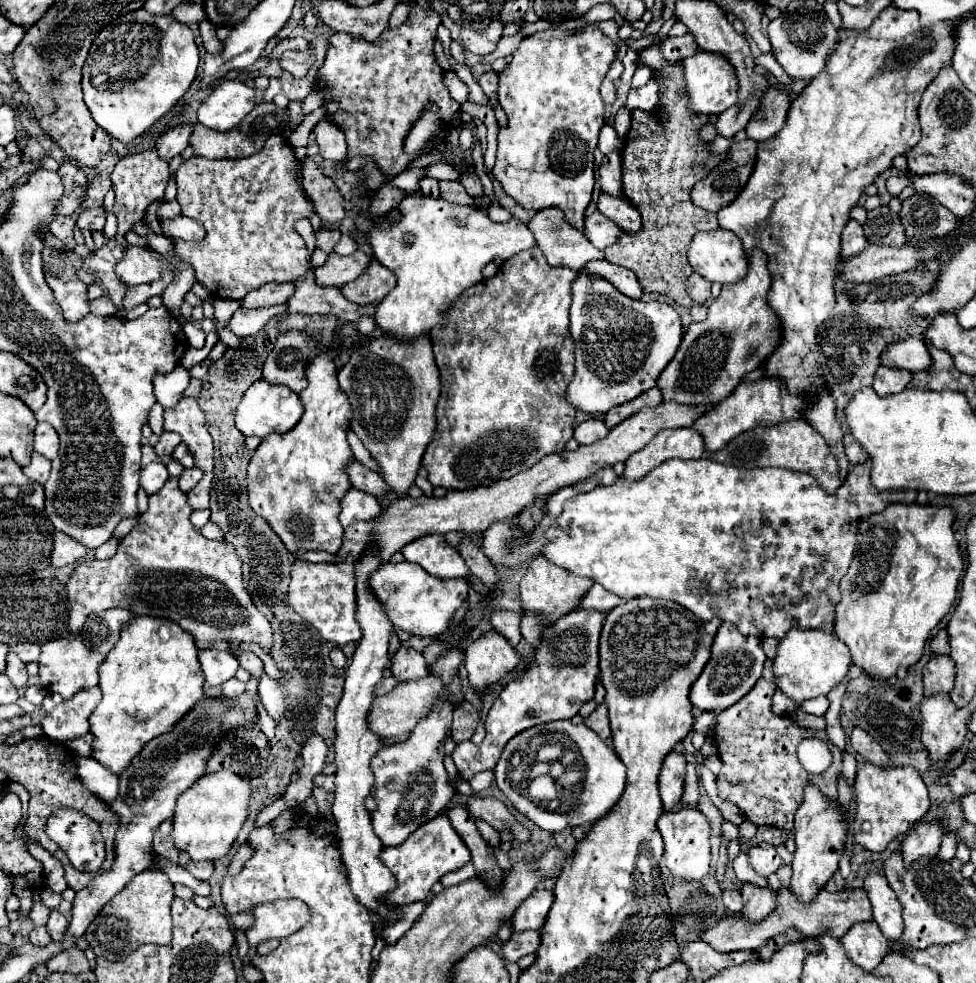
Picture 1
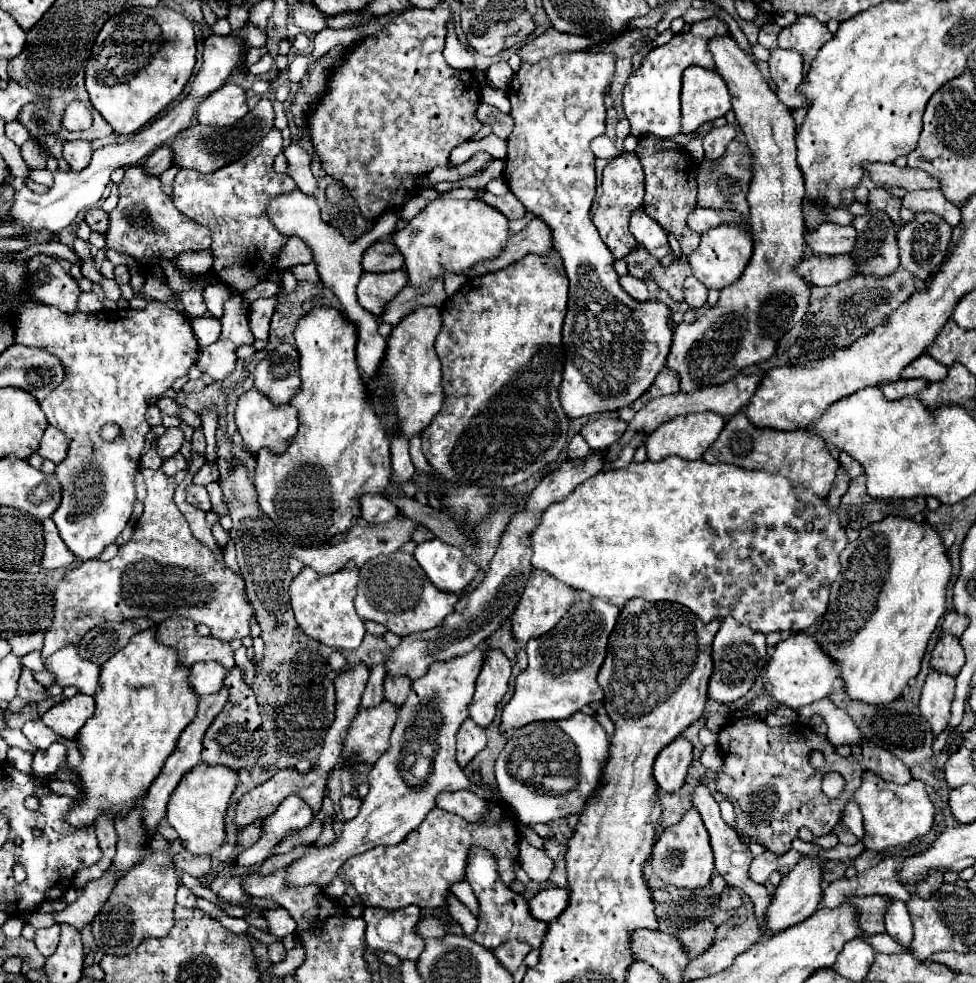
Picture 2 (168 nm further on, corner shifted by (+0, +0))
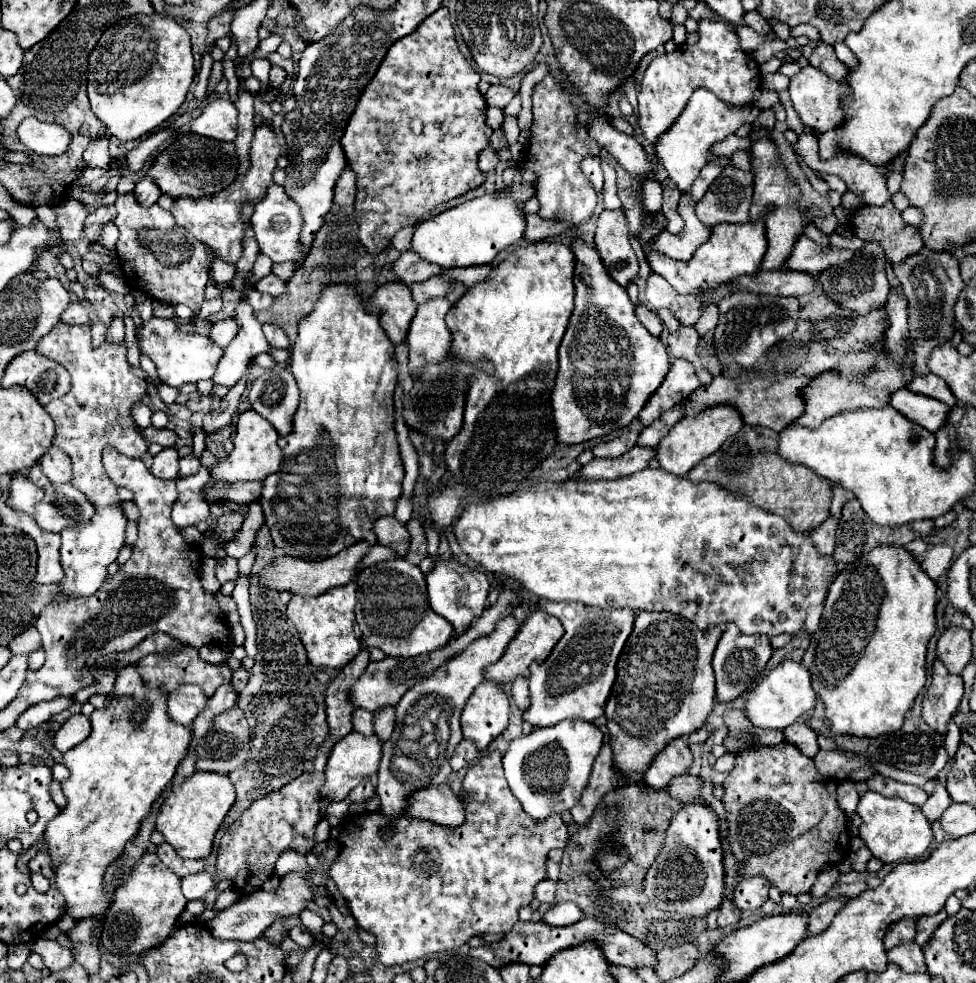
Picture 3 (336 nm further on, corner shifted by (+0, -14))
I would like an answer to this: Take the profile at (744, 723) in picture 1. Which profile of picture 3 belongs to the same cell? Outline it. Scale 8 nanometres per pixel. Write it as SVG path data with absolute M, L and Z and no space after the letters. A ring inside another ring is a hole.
M782 742L778 746L742 750L736 770L726 776L722 788L722 804L728 816L728 840L740 864L740 874L764 876L770 884L776 884L780 892L790 892L796 896L812 888L822 866L846 858L850 848L850 836L846 832L848 818L836 802L836 782L824 778L816 770L814 760L804 756L794 744Z

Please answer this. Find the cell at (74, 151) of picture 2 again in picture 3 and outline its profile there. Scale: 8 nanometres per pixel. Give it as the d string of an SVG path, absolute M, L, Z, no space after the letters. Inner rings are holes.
M96 140L90 142L90 146L84 150L84 164L86 168L106 168L110 164L108 154L108 140Z

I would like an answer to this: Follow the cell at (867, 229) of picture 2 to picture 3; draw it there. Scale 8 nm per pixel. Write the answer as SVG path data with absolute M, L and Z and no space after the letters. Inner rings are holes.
M866 240L862 250L854 252L854 258L850 262L844 262L840 266L836 266L834 270L826 270L818 276L822 290L828 298L832 298L834 302L838 302L842 308L846 310L854 310L858 314L866 314L878 306L886 304L888 292L890 292L890 284L886 278L886 254L880 248L880 244L876 244L876 240Z

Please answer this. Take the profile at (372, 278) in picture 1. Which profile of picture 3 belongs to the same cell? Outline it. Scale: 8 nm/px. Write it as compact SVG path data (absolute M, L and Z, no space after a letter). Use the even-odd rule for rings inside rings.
M386 282L372 298L364 304L368 312L376 312L380 316L380 326L386 332L386 336L398 346L404 342L404 336L408 332L408 324L412 316L416 314L416 302L412 300L410 288L402 282Z

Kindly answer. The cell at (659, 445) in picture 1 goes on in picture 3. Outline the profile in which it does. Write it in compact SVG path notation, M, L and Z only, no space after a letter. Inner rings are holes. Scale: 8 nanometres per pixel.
M730 406L708 408L696 416L686 416L672 426L672 430L668 432L668 436L664 436L664 440L660 440L660 444L656 446L656 460L660 468L664 468L666 472L672 472L676 476L686 476L696 464L700 464L700 460L716 452L724 444L724 440L734 436L740 428L742 428L742 418Z

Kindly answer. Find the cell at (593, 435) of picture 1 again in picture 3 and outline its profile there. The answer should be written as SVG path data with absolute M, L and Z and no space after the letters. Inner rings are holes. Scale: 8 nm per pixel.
M628 432L628 436L618 436L618 438L614 438L614 440L596 444L596 446L592 448L592 452L594 452L596 458L618 458L618 456L622 456L624 452L628 452L630 448L634 448L636 440L638 440L638 434L636 434L636 432Z

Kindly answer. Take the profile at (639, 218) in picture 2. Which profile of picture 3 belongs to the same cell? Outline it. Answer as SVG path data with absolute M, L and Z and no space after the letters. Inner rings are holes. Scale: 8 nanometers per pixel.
M648 216L648 220L642 218L640 228L636 232L636 238L640 240L640 246L642 246L642 252L646 256L650 270L660 274L664 280L668 280L678 294L698 296L706 304L712 304L710 296L712 296L712 292L716 292L716 288L722 288L724 284L732 284L732 280L736 280L740 276L756 274L760 268L760 262L762 262L762 256L766 252L766 234L764 234L764 224L760 224L760 222L714 226L710 240L706 244L702 244L696 250L696 256L686 262L672 260L660 252L652 252L652 240L656 240L656 236L660 232L662 230L656 226L654 216Z

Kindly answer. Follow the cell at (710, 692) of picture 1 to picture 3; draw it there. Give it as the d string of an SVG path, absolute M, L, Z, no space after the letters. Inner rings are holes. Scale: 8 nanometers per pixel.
M726 624L726 630L718 642L718 648L714 652L714 660L712 660L712 668L716 672L716 698L718 702L726 704L730 700L736 700L738 696L742 696L750 682L754 682L758 678L758 672L762 672L762 668L766 666L766 662L772 656L772 648L766 636L746 636L742 634L736 624Z

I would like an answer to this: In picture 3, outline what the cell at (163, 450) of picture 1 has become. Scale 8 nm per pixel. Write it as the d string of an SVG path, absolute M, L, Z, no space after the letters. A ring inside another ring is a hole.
M164 448L160 454L154 456L150 472L158 478L176 478L178 476L178 452L174 448Z

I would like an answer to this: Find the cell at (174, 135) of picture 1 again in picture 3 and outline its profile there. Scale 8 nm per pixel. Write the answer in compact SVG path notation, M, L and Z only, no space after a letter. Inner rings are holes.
M142 176L134 188L134 194L142 206L152 206L158 202L162 192L160 192L160 188L156 188L156 182L150 176Z

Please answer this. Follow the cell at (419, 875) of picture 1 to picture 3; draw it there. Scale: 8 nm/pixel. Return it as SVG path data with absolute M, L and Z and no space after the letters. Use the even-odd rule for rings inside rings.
M490 752L472 764L464 776L462 788L468 792L464 800L466 822L458 828L402 816L394 822L394 836L380 840L378 828L386 822L376 812L364 812L354 818L346 816L340 824L348 832L340 842L342 854L330 870L330 878L346 898L356 924L376 936L378 958L384 966L420 958L426 960L438 952L464 946L472 936L504 934L512 930L518 920L518 910L530 904L536 882L546 878L544 864L548 852L552 848L564 848L568 840L568 828L560 816L550 816L544 822L534 822L526 816L504 780L500 752Z

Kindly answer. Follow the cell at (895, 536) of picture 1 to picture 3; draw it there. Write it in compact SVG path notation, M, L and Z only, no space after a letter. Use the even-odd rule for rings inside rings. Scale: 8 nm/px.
M876 546L834 578L820 628L802 658L802 664L810 670L812 688L826 706L824 718L834 734L880 736L902 728L904 714L926 684L926 648L936 632L936 604L938 584L904 546ZM858 610L866 610L866 626L858 626Z

